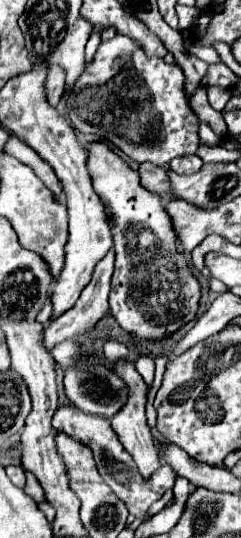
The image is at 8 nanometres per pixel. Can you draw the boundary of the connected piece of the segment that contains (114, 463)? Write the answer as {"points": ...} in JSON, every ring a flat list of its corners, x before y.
{"points":[[59,408,53,416,53,428,57,432,67,432,69,436,79,438,81,442,85,442,93,450,93,456,95,456,101,478,113,490,113,494,123,500,129,514,133,514,135,518,141,518,143,522,147,522,149,520,147,510,151,508,151,504,157,502,167,490,173,488,177,474,170,466,161,466,157,472,151,474,151,478,143,478,139,474,133,458,127,454,127,450,119,442,115,430,111,428,111,422,107,418,93,416,93,414,83,414,81,410,75,410,75,408]]}

